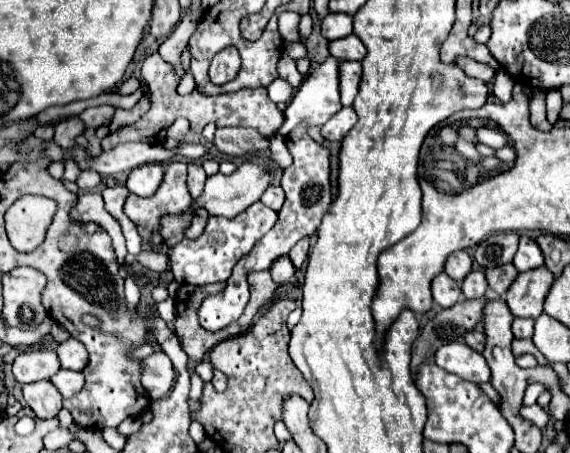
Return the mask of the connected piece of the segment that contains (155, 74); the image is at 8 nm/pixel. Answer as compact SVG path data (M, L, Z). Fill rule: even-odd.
M159 53L149 55L141 67L141 87L145 89L145 95L149 97L151 109L137 123L121 127L121 131L109 133L101 141L103 151L111 151L113 147L117 147L119 143L125 143L125 141L141 141L141 143L149 143L149 145L159 145L165 141L165 133L177 117L189 119L191 129L197 135L203 131L203 127L207 123L215 123L217 127L253 127L263 137L273 137L285 121L283 113L269 99L265 87L239 89L235 93L221 93L221 95L203 95L197 89L193 89L189 95L179 95L177 85L179 85L179 75L177 75L175 67L167 61L163 61Z

